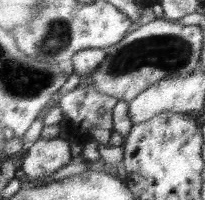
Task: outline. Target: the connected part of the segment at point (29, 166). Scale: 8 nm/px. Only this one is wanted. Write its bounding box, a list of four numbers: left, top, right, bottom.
[17,138,71,180]

